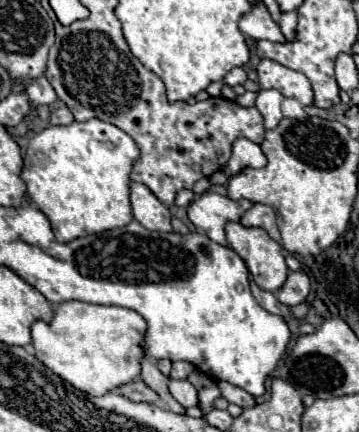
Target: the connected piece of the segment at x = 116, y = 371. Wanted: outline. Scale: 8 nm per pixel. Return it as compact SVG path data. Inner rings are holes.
M64 301L54 305L50 321L36 319L30 333L36 359L86 395L100 397L140 375L144 319L132 309ZM126 341L132 343L132 353L126 353Z

